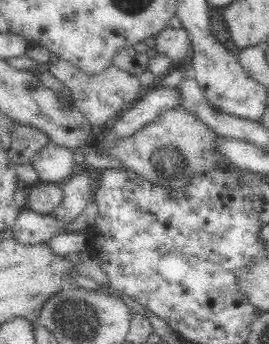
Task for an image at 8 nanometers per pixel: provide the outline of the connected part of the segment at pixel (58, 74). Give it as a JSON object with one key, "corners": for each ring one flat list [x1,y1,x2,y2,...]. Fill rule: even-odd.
{"corners":[[53,59,49,63,48,71,65,88,72,91,72,100,76,109,86,117,91,126,109,126,124,111,132,109,146,90,141,86,138,77,132,76,114,66,106,70,102,75,94,76,76,69,74,65,61,59]]}

